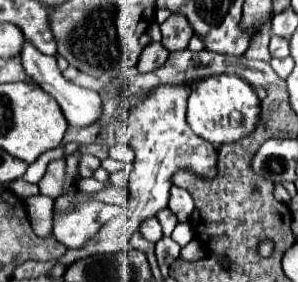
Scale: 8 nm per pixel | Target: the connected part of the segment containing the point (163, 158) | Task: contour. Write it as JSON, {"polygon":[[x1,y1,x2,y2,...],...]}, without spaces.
{"polygon":[[174,83,174,85,156,85,148,91,148,95,132,105,122,125,118,125,118,141,126,143,134,149,134,169,130,175,130,201,126,207,126,213,122,221,110,221,106,223,82,249,66,251,60,261,64,265,72,265,78,259,84,259,88,255,96,253,116,253,128,247,128,241,132,233,138,231,144,219,154,217,162,225,164,237,170,237,174,227,178,225,176,215,170,209,164,209,168,205,168,191,172,187,170,177,178,169,192,169,198,175,214,175,216,165,216,149,212,143,206,143,194,131,190,131,186,123,186,99,192,91,190,83]]}

